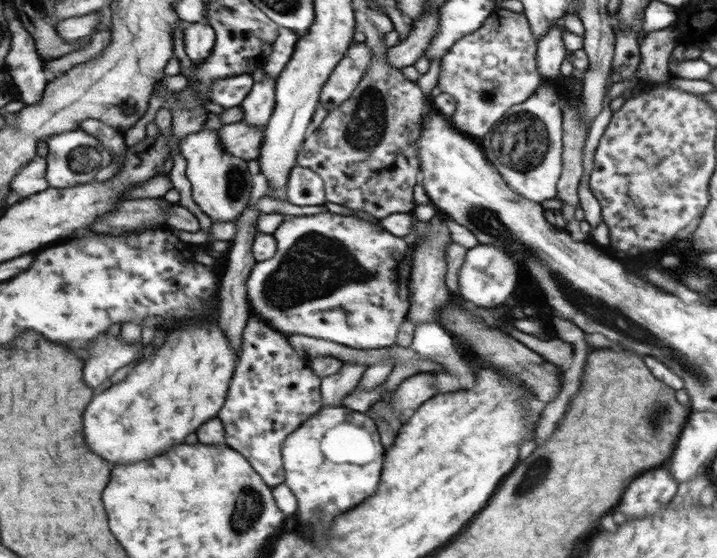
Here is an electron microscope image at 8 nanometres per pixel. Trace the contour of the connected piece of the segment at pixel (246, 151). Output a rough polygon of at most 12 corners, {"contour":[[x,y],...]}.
{"contour":[[238,121],[218,129],[242,160],[261,158],[264,128]]}

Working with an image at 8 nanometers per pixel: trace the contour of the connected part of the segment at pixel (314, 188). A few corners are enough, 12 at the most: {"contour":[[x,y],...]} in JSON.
{"contour":[[296,166],[289,176],[288,202],[324,205],[322,177]]}

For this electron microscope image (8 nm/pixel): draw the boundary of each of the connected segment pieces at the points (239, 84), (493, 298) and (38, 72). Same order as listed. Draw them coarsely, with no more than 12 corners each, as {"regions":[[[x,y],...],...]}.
{"regions":[[[251,74],[213,82],[210,96],[224,109],[241,106],[253,87]],[[467,249],[455,300],[498,307],[516,288],[512,252]],[[12,4],[8,69],[26,104],[40,104],[49,86],[36,38]]]}

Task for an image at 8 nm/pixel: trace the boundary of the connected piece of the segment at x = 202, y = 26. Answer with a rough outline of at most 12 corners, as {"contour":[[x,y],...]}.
{"contour":[[210,23],[186,28],[186,48],[197,66],[214,56],[217,29]]}

